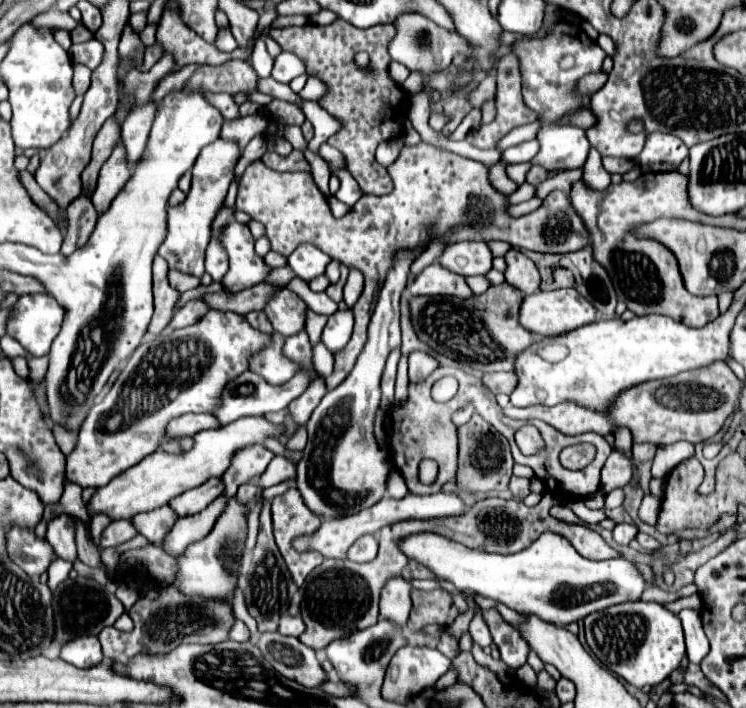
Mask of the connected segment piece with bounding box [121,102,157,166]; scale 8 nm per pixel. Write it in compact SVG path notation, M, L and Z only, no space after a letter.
M150 102L143 108L137 108L129 114L129 118L123 122L121 128L121 138L125 146L125 158L133 166L145 148L145 140L149 138L149 128L155 119L157 104Z

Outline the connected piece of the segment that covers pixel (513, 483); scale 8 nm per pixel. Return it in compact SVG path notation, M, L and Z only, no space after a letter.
M513 476L513 478L509 480L509 492L511 492L515 498L523 500L523 498L529 494L529 480L527 480L527 478L517 478L517 476Z

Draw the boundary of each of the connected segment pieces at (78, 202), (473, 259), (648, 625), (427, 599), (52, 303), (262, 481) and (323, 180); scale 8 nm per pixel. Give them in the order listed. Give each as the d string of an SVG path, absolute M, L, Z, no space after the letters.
M81 192L67 206L67 216L69 216L69 226L67 226L63 246L61 246L63 254L71 254L77 248L81 248L89 240L91 232L95 230L97 218L99 218L99 214L95 212L95 208L91 204L89 194L85 194L85 192Z
M463 240L445 246L439 264L461 276L475 276L475 274L487 274L491 270L491 260L493 256L485 242Z
M645 600L589 614L585 618L585 636L599 662L637 688L661 684L673 670L679 668L686 652L681 620L663 604Z
M413 590L413 610L409 618L409 628L415 632L423 626L437 624L437 626L449 626L459 616L459 608L453 604L451 596L443 590Z
M25 294L7 320L7 336L15 338L29 356L45 356L61 330L65 310L49 294Z
M275 456L275 460L269 464L269 468L259 476L259 488L275 486L275 484L289 480L293 476L295 476L295 466L287 458Z
M308 148L303 152L306 160L309 161L311 166L311 174L314 177L315 183L318 188L326 197L330 197L331 193L329 191L329 179L331 176L328 164L317 154L310 151Z

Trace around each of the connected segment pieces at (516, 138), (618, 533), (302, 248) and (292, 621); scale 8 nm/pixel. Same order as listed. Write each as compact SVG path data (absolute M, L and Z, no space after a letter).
M537 122L519 126L519 128L513 128L507 136L503 136L503 138L497 142L497 150L499 150L499 152L505 152L507 148L517 146L517 144L527 142L527 140L533 140L535 136L537 136Z
M617 524L613 528L613 540L623 546L627 546L635 538L635 534L637 534L637 528L631 524Z
M305 242L305 244L297 246L297 250L287 258L287 262L289 262L291 270L301 280L309 282L309 280L313 280L313 278L317 278L319 274L325 272L331 258L325 252L321 252L317 246Z
M283 616L279 622L279 632L287 634L287 636L301 636L305 632L305 624L301 618L293 618L293 616Z

